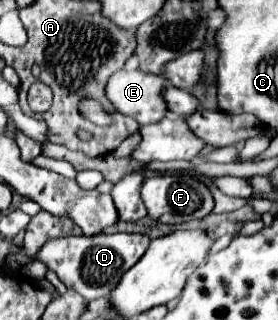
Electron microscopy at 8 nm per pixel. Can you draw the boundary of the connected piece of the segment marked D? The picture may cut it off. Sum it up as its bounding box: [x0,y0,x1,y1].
[35,233,151,299]

